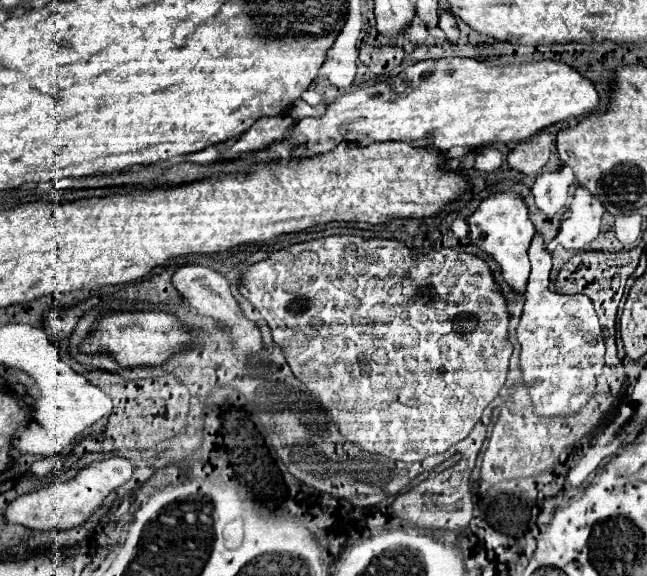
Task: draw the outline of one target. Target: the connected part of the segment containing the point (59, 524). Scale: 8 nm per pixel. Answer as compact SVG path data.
M112 457L108 461L92 463L80 469L80 473L66 483L52 483L44 489L38 489L34 493L14 499L4 511L6 521L20 523L36 531L68 531L68 529L80 527L102 505L102 501L112 491L122 487L126 481L130 481L132 475L134 475L132 461L122 459L122 457Z

